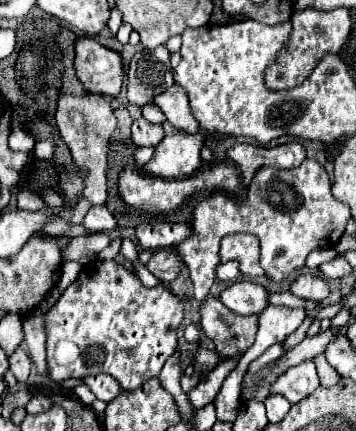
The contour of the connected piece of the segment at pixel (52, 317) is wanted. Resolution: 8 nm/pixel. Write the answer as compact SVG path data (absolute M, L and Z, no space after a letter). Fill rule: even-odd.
M96 259L82 267L78 279L60 295L56 305L46 313L48 375L56 383L62 383L72 377L82 379L86 375L110 373L114 379L118 379L122 389L132 391L150 377L160 375L162 365L178 347L176 331L182 323L182 317L184 305L168 287L158 285L148 289L122 263Z

